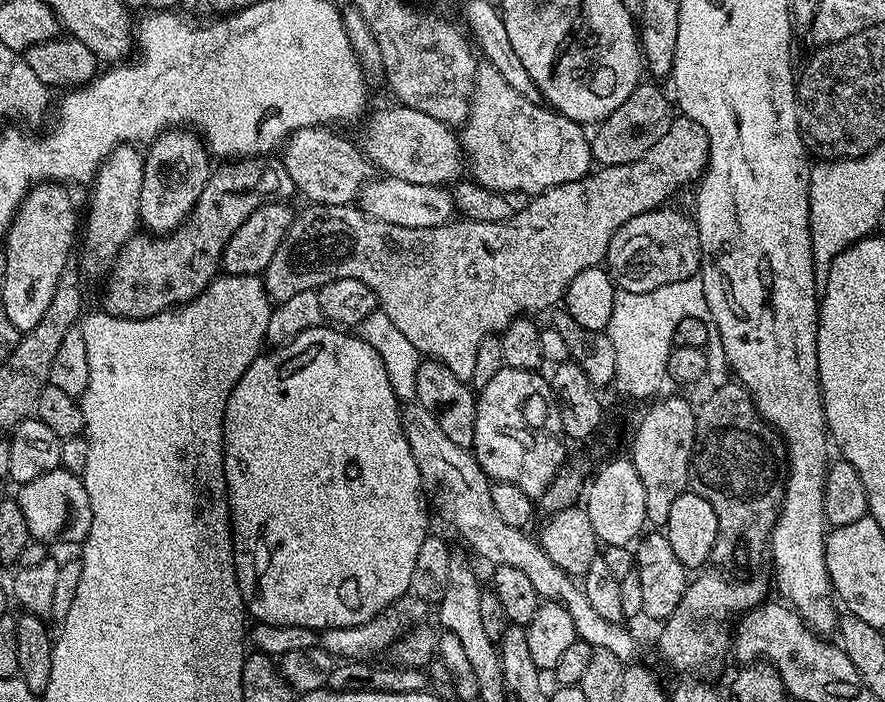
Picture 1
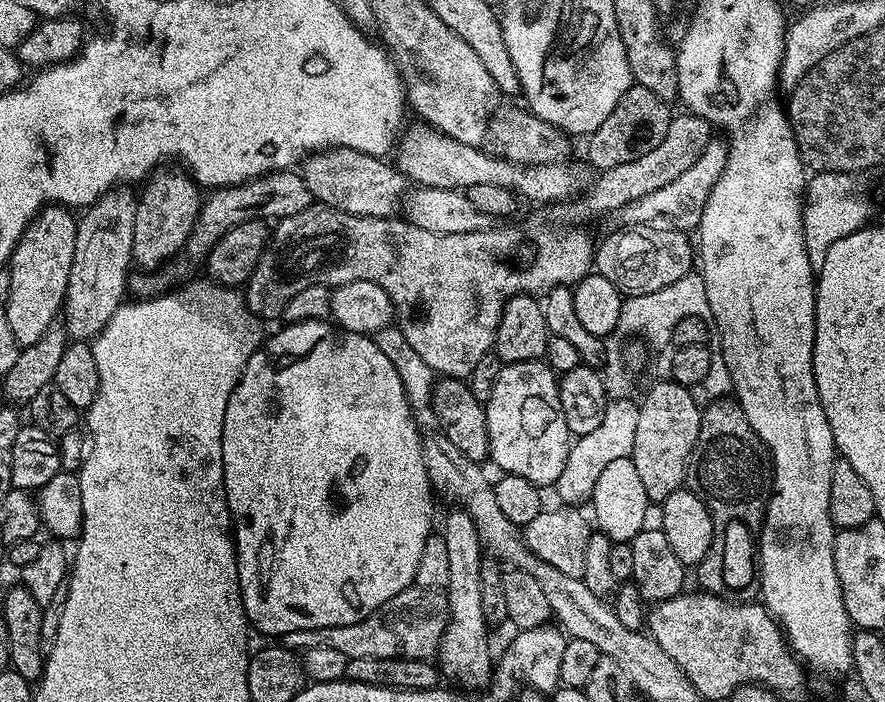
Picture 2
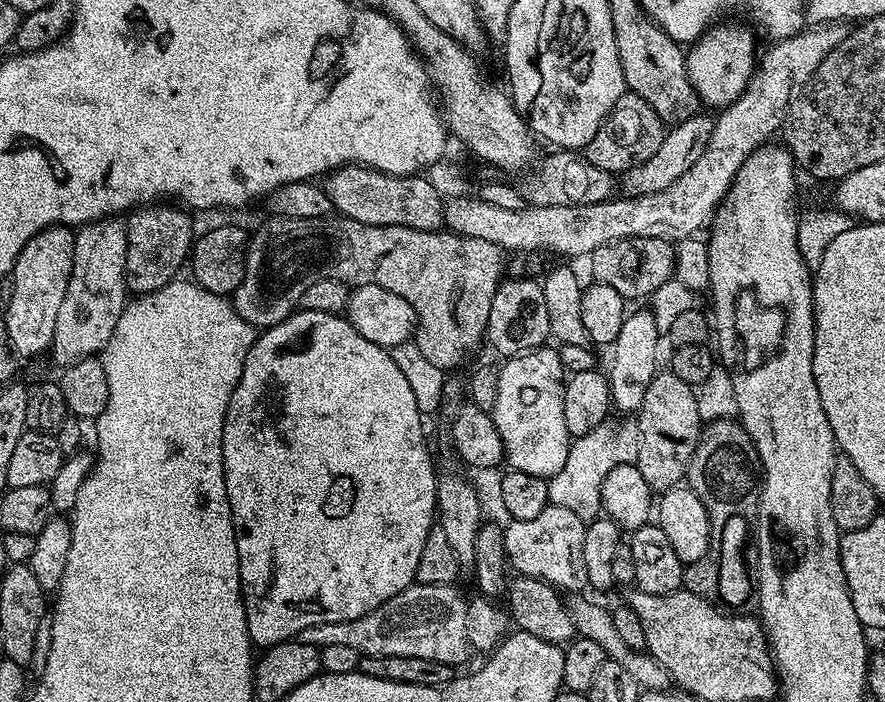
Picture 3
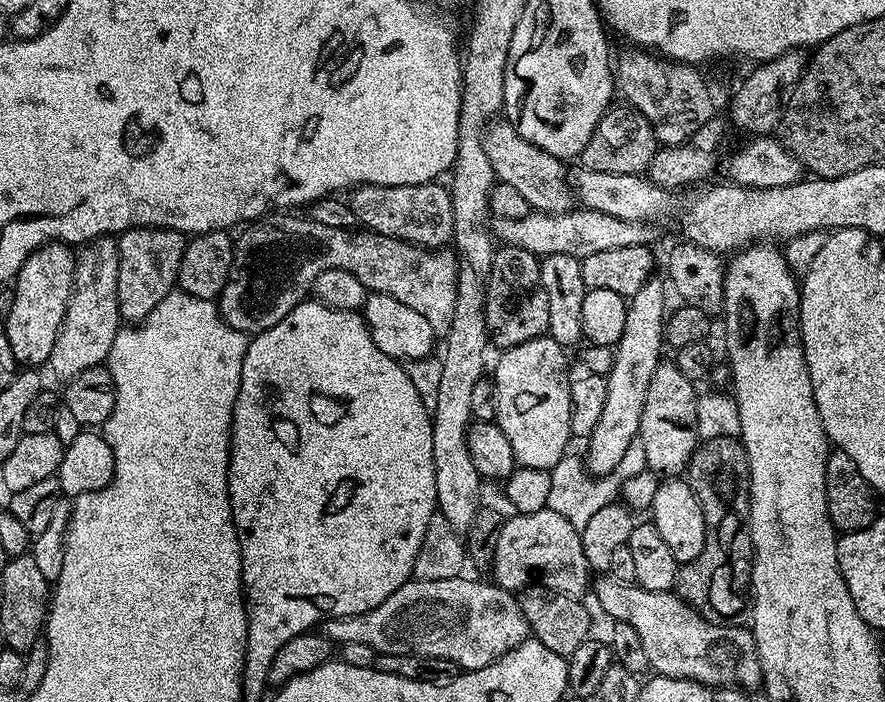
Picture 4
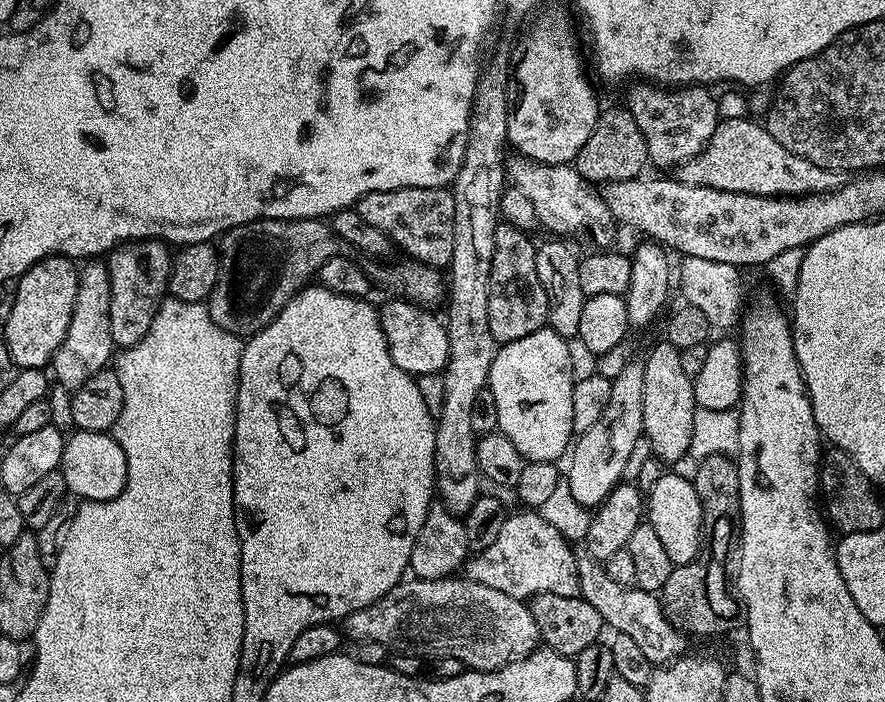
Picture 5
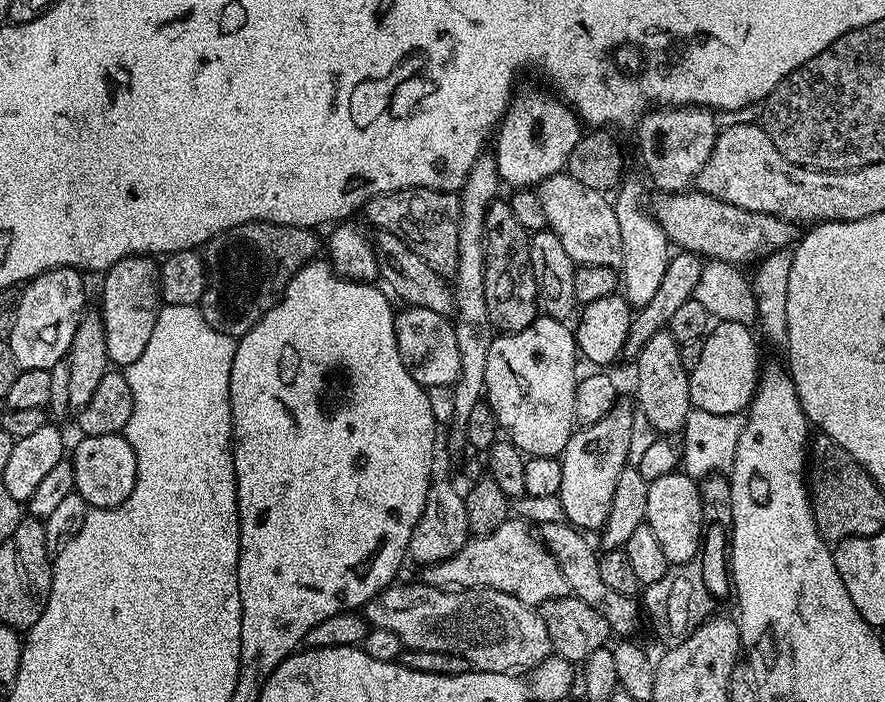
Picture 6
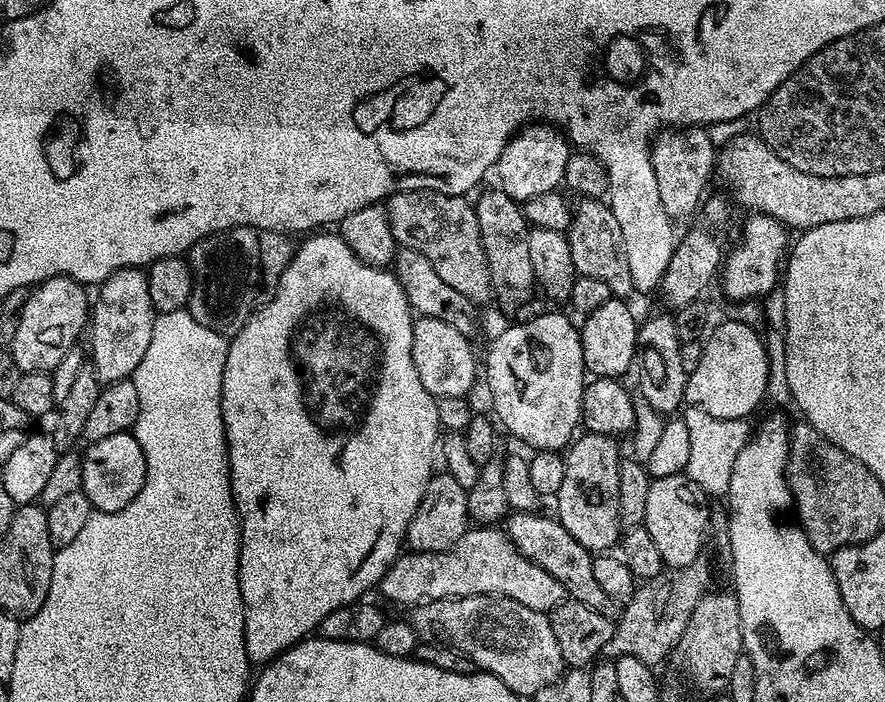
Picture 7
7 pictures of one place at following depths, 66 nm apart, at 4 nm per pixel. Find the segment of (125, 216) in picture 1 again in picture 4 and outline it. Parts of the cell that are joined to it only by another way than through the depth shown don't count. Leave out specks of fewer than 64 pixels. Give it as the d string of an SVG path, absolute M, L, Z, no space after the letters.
M100 236L88 241L76 252L72 293L58 330L58 338L54 338L54 350L50 350L47 371L52 371L60 382L67 382L82 374L82 370L101 367L114 348L121 327L118 310L118 246L113 237Z

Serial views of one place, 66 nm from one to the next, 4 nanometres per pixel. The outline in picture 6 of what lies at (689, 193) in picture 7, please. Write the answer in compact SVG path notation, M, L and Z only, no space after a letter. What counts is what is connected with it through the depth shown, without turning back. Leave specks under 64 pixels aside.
M660 106L640 117L634 129L636 144L640 147L640 160L652 179L652 184L661 193L686 192L696 183L696 176L706 164L706 158L714 150L718 135L716 120L707 108L689 106L673 108Z

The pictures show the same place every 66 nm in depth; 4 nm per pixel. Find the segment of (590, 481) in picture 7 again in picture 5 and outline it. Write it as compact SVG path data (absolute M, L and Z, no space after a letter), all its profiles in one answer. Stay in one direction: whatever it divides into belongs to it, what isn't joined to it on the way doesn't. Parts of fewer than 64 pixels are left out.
M643 363L628 364L610 386L610 402L590 430L579 433L570 448L566 481L578 503L584 509L595 509L608 497L610 490L621 483L622 474L630 454L638 449L644 436L644 415L642 414L642 386L644 385Z

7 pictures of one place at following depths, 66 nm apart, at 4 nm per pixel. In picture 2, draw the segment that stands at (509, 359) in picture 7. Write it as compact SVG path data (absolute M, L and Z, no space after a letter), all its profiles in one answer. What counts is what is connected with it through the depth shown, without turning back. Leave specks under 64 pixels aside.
M544 360L503 365L484 413L491 463L496 463L501 473L526 478L526 482L555 485L566 465L570 433L562 414L560 382L550 365Z

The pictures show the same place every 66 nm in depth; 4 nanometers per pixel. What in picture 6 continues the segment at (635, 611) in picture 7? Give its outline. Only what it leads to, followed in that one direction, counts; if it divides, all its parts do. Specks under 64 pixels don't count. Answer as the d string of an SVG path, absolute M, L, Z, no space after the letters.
M720 536L705 537L694 559L682 564L669 565L669 568L657 582L647 585L642 592L640 602L645 615L650 618L653 630L667 642L678 642L695 630L698 625L711 619L717 613L718 604L722 604L730 590L714 592L712 584L730 582L730 562L727 541Z

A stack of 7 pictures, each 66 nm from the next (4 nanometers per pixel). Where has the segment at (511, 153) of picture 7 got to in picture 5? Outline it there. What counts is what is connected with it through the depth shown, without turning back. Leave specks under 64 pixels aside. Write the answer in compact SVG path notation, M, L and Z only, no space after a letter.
M560 8L549 12L541 11L536 25L525 34L514 48L514 56L520 61L514 64L514 80L520 83L520 97L515 97L514 107L508 117L508 144L513 153L525 160L539 164L572 164L587 138L593 133L596 121L600 119L602 105L596 101L596 92L590 81L584 77L584 64L580 61L580 48L576 45L576 32L572 22Z

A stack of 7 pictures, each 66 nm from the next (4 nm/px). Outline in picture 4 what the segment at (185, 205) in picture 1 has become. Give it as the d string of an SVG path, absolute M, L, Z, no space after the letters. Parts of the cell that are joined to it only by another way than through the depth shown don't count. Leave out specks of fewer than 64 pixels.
M131 228L119 233L118 246L118 310L124 322L145 320L177 287L178 270L182 266L182 254L186 236L169 228Z

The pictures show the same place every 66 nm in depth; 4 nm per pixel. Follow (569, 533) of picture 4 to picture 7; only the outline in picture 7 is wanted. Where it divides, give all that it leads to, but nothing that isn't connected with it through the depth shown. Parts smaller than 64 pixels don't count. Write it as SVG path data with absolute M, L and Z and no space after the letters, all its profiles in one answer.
M500 526L469 527L468 532L445 552L405 551L380 579L378 592L396 604L407 606L430 600L450 600L454 596L505 596L545 614L551 613L566 598L562 582L550 578L542 566L523 556Z

